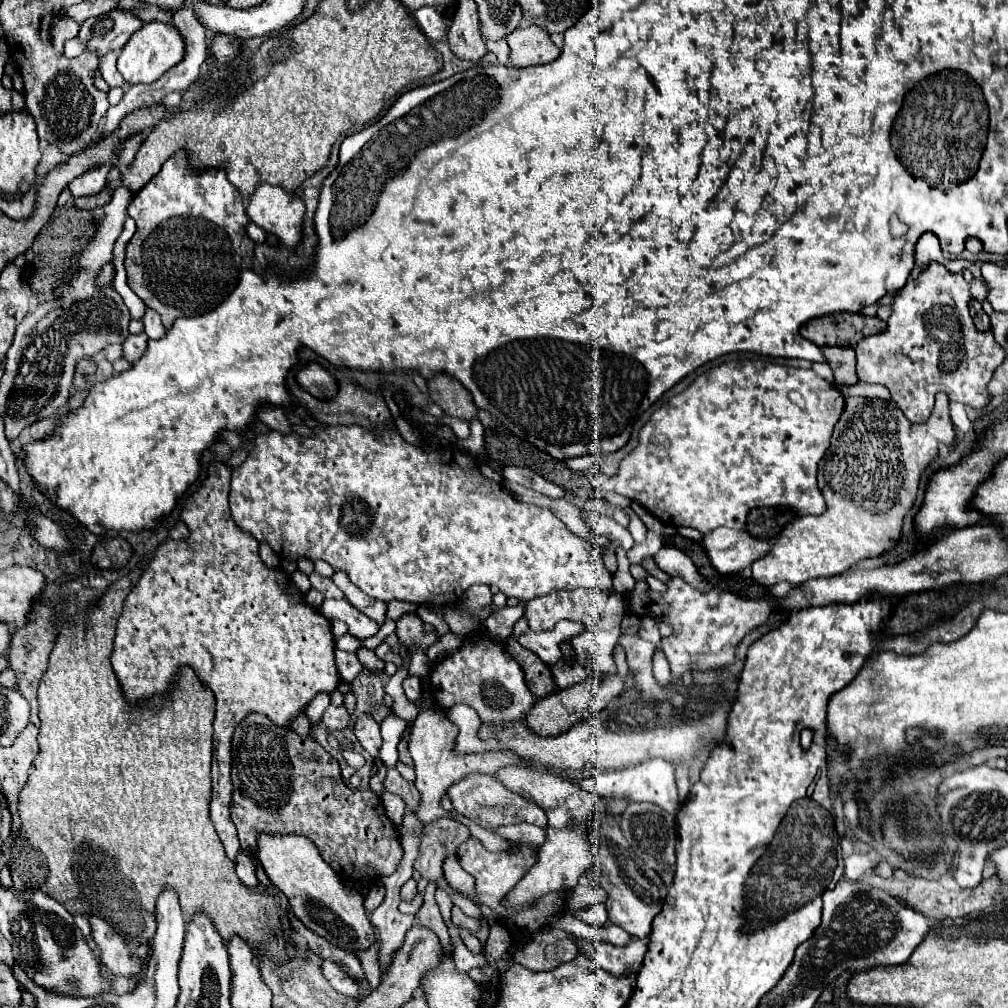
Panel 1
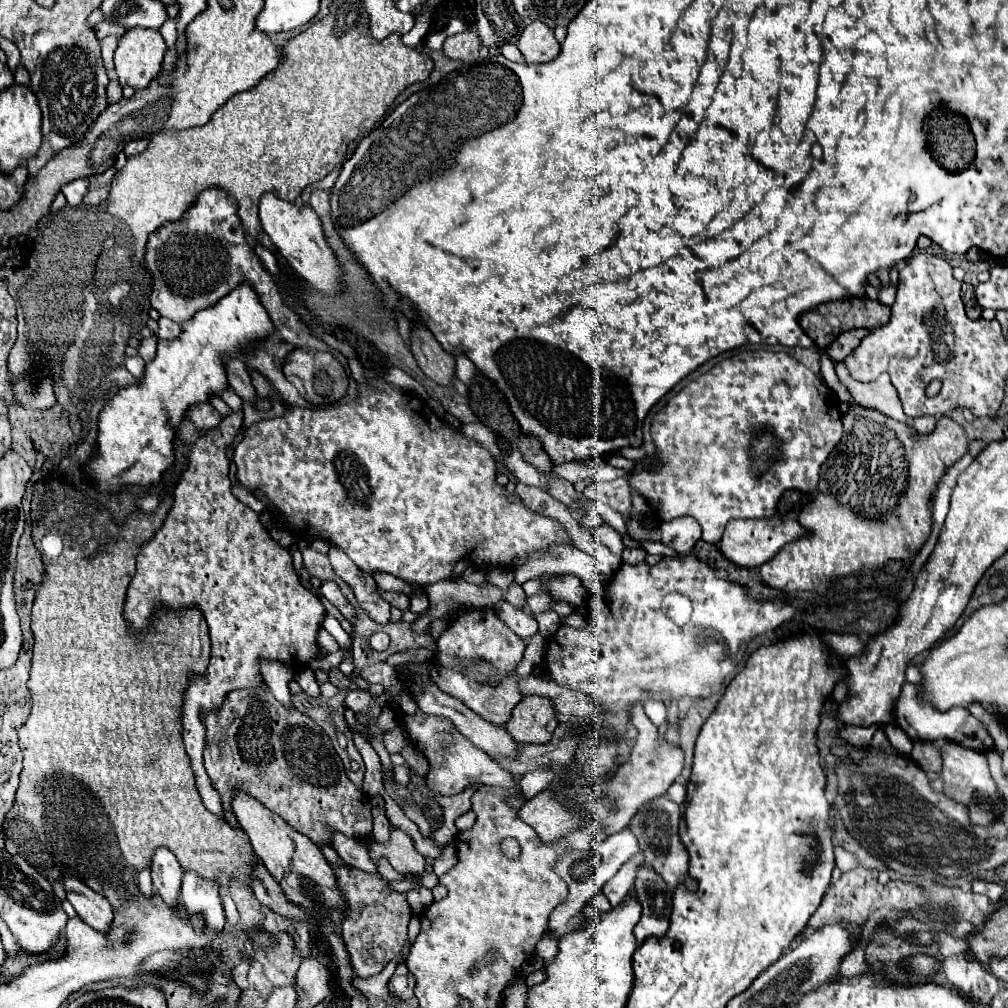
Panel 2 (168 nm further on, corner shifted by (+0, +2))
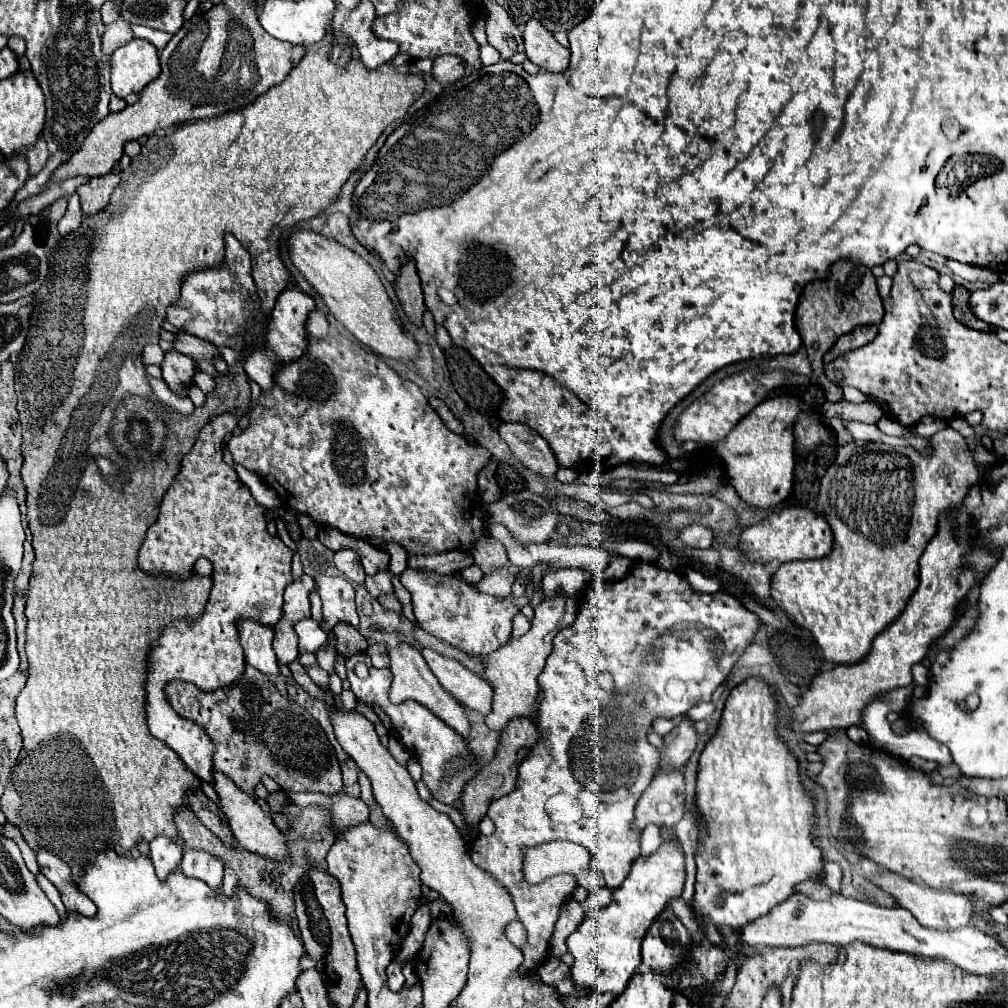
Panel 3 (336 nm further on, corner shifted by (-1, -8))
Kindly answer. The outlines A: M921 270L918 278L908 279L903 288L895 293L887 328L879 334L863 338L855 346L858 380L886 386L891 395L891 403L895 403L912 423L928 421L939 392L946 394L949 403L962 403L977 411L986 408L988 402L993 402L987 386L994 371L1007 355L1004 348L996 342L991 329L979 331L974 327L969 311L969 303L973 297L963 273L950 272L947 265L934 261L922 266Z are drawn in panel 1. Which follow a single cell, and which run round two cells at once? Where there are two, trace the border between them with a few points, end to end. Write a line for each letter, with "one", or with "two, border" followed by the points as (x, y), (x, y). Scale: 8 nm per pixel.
A: one

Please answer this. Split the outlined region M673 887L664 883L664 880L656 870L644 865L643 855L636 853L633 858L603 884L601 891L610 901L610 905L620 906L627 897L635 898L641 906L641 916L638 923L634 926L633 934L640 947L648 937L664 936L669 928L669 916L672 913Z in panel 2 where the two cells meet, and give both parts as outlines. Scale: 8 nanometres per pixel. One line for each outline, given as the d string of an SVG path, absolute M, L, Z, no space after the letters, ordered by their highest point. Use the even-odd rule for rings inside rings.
M636 853L633 858L628 860L626 864L620 868L620 871L616 872L615 876L612 876L610 880L607 880L603 884L601 891L604 896L610 901L610 905L620 906L627 897L629 897L630 889L632 889L634 883L634 877L636 875L636 869L644 863L643 855Z
M644 863L636 869L629 897L635 898L641 906L640 920L633 929L637 947L640 947L648 937L664 936L668 931L673 889L664 883L656 870L648 868Z

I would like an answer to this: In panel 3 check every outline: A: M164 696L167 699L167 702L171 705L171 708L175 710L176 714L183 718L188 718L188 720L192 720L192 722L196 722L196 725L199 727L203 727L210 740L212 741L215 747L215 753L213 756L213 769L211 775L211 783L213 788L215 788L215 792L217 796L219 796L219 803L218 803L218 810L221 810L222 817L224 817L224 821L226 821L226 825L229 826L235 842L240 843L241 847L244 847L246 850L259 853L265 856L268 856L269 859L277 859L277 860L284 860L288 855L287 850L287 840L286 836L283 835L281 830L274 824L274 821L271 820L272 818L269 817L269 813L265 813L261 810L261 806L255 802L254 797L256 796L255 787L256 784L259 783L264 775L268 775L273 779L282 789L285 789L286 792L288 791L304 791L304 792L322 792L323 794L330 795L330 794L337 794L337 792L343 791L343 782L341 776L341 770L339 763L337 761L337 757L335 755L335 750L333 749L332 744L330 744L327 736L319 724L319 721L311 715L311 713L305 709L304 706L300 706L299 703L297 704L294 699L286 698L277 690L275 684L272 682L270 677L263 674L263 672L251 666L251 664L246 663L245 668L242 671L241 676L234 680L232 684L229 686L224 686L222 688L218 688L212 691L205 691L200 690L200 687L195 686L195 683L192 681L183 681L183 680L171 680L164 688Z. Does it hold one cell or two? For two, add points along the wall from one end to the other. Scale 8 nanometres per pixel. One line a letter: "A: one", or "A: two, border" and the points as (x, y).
A: two, border (213, 769), (219, 769), (228, 775), (246, 793), (253, 797)

